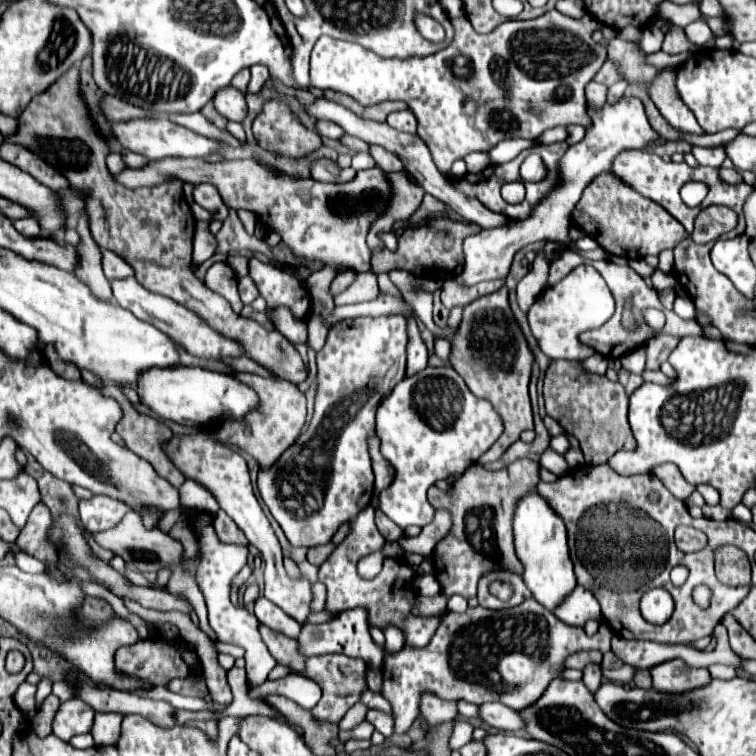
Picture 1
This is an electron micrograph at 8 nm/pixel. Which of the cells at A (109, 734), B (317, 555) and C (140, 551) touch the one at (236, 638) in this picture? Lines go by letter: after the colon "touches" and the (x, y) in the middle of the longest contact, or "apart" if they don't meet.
A: apart
B: apart
C: touches (205, 604)

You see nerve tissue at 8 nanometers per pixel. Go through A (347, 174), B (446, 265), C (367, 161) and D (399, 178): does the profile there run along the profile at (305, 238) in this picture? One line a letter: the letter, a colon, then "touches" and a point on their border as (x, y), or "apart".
A: touches (333, 182)
B: touches (369, 262)
C: touches (367, 168)
D: touches (389, 202)

